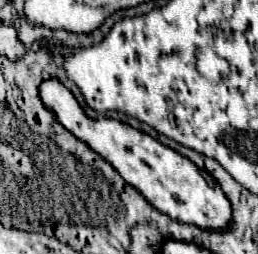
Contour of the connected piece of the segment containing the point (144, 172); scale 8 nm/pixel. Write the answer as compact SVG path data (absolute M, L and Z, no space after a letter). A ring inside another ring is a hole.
M47 80L41 84L41 100L47 108L55 112L57 120L69 132L73 132L79 140L87 142L91 150L103 156L125 178L127 184L137 188L149 200L149 204L153 204L163 214L205 230L225 230L233 222L231 204L223 190L219 186L211 188L203 176L203 170L189 158L181 156L169 146L163 146L149 134L131 128L129 124L121 124L111 118L87 118L75 96L59 80Z

